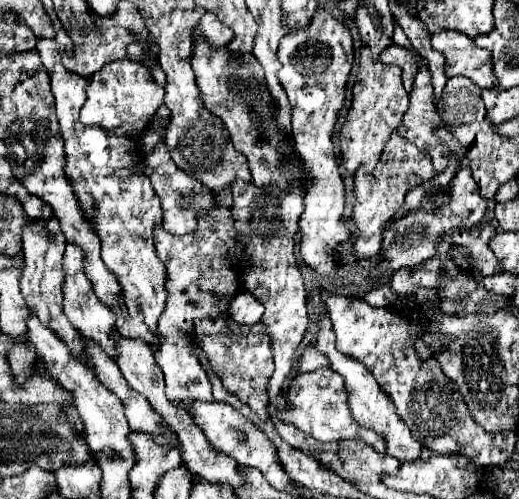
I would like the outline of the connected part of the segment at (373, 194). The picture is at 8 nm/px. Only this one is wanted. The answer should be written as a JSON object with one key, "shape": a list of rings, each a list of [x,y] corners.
{"shape":[[[392,133],[390,141],[386,143],[386,149],[382,151],[382,157],[374,169],[374,173],[366,173],[364,169],[358,169],[354,175],[354,209],[352,209],[352,225],[358,229],[358,235],[352,241],[352,249],[356,253],[356,259],[370,259],[378,253],[380,241],[382,241],[382,225],[396,215],[396,211],[404,205],[404,197],[410,189],[430,181],[434,177],[434,167],[430,165],[430,157],[426,153],[418,153],[418,147],[410,141],[406,141],[400,133]]]}

